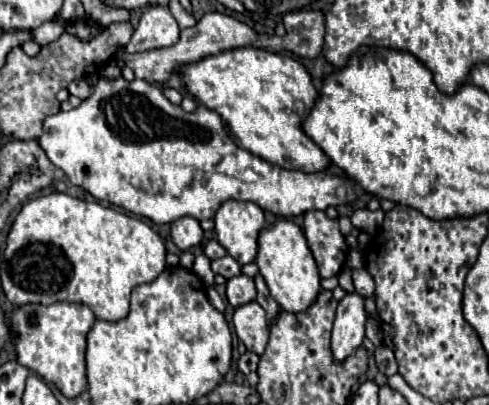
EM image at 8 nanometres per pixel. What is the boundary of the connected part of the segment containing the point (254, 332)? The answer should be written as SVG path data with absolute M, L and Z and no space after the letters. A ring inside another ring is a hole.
M248 302L244 306L238 306L232 322L236 336L244 342L244 346L260 356L268 344L268 334L270 334L270 324L266 320L262 306L258 302Z

